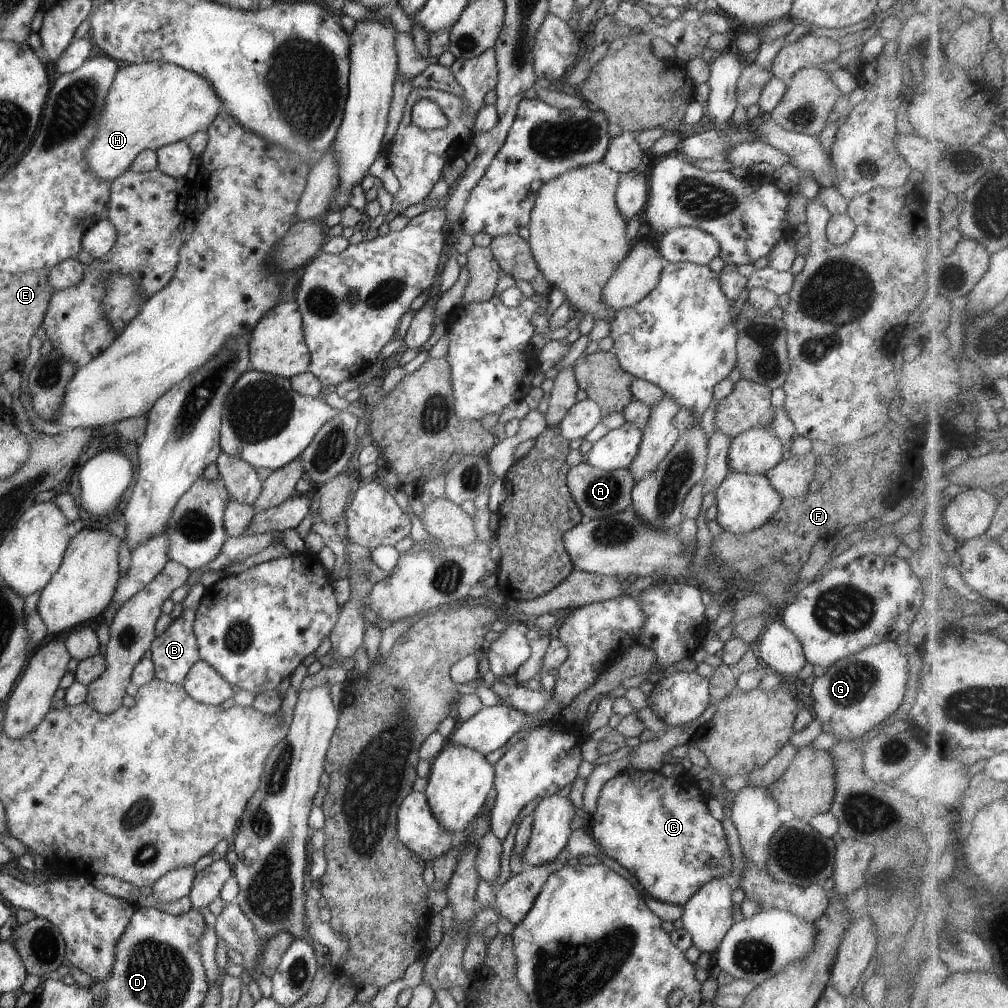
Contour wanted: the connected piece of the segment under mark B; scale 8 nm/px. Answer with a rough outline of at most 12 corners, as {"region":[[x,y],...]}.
{"region":[[201,583],[151,640],[157,680],[182,684],[200,659],[192,624]]}

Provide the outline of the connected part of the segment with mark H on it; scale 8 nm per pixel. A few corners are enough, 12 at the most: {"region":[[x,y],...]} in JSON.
{"region":[[173,63],[120,64],[83,160],[103,182],[223,104]]}

